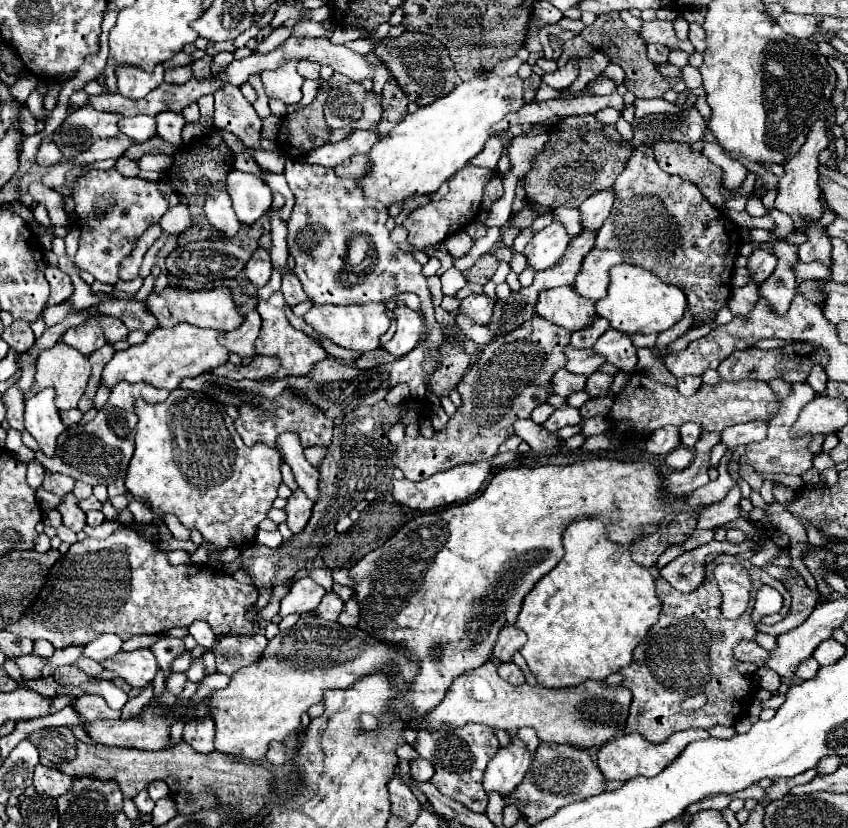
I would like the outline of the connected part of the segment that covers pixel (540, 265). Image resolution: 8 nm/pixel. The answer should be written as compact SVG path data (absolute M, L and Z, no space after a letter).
M552 222L548 228L536 232L524 250L528 268L532 268L534 272L540 272L554 266L564 254L568 242L570 242L570 236L558 222Z

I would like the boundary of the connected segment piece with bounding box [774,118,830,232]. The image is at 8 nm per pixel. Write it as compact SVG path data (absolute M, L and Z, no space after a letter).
M824 118L820 122L816 122L816 126L812 126L806 144L800 148L800 152L796 152L794 156L790 156L784 162L784 170L786 176L780 178L778 182L778 196L774 206L782 212L786 212L792 220L794 220L794 232L804 230L804 226L808 226L808 222L816 222L822 218L822 204L820 204L820 188L818 188L818 154L828 146L828 132L824 126Z

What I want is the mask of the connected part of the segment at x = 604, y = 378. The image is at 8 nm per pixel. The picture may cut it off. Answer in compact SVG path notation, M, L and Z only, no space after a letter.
M594 372L592 376L588 376L588 382L586 382L586 392L590 396L606 396L608 388L612 384L612 376L604 374L604 372Z

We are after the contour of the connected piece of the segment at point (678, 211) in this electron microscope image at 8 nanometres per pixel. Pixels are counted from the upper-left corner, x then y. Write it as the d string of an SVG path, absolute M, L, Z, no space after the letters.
M638 146L624 172L614 182L614 206L604 226L596 234L598 250L616 250L626 264L650 270L662 282L678 286L688 300L688 310L694 324L710 324L712 316L730 298L730 278L738 250L742 246L740 228L714 208L702 192L682 180L680 176L666 174L652 158L652 150Z

